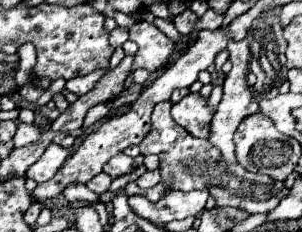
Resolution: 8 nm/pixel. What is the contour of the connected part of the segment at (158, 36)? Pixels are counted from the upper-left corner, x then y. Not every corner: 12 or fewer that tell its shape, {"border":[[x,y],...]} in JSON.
{"border":[[145,21],[129,29],[139,45],[133,69],[157,71],[175,49]]}

